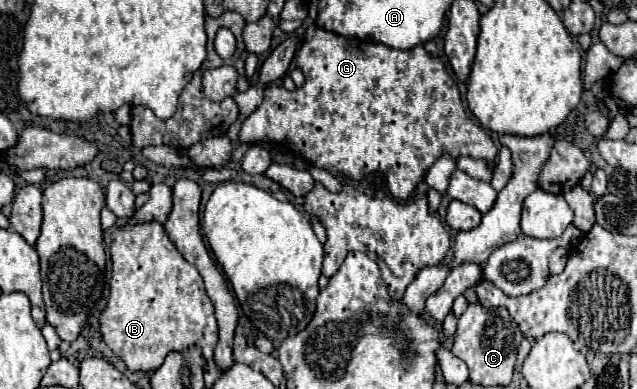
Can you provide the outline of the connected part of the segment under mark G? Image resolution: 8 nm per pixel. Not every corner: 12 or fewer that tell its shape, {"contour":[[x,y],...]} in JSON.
{"contour":[[312,26],[302,88],[240,142],[286,144],[398,200],[444,152],[494,164],[424,46]]}

